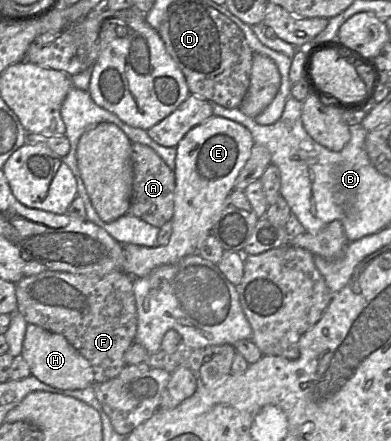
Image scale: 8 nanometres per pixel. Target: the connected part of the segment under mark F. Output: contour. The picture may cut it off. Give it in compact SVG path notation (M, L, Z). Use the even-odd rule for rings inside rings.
M45 271L16 283L17 310L28 324L63 335L92 366L95 383L117 377L126 366L124 355L135 342L137 307L133 291L134 278L123 271L105 276L78 275L67 272Z

